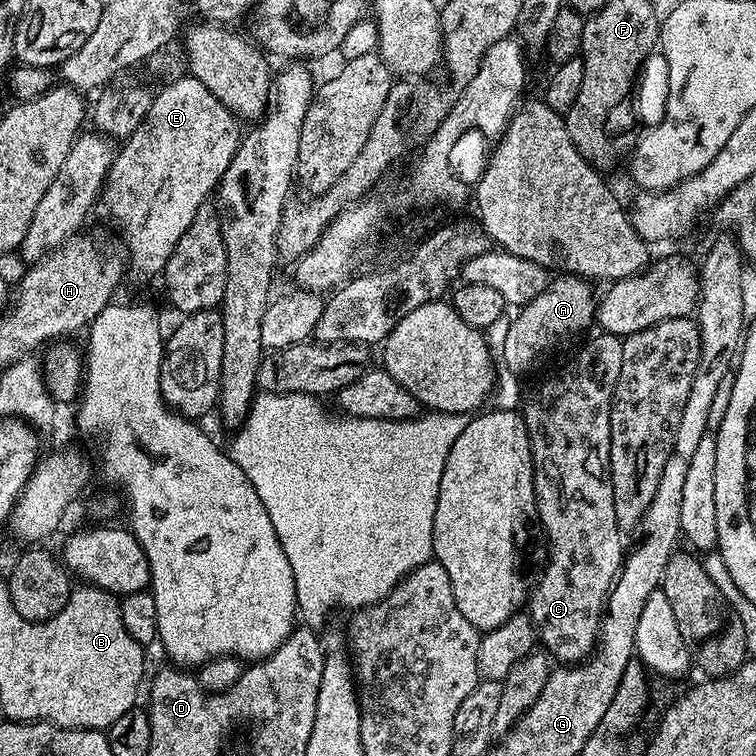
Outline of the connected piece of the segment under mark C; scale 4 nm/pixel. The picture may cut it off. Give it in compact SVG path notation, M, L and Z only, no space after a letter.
M599 334L589 344L584 344L557 372L552 372L532 392L532 397L525 399L522 404L522 415L526 422L528 437L532 443L532 462L536 470L536 511L538 524L548 535L546 552L548 548L548 565L540 576L540 581L535 581L530 595L526 601L527 615L532 617L532 624L536 627L536 634L543 651L549 653L553 661L564 666L579 664L592 655L596 641L600 639L600 617L604 614L604 604L608 600L608 591L615 584L620 568L624 564L626 547L620 541L622 529L614 518L614 490L612 489L612 475L610 474L610 414L612 413L612 395L618 386L618 374L622 374L622 346L623 339L618 336Z

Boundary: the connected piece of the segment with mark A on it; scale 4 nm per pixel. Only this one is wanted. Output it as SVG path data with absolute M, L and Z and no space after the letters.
M567 274L556 279L542 290L542 294L519 309L520 316L511 317L502 349L503 367L516 376L523 377L524 372L530 371L555 346L556 340L576 336L583 328L593 327L598 300L595 295L592 297L592 292L588 289L589 281Z

